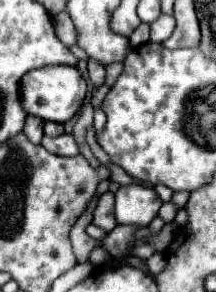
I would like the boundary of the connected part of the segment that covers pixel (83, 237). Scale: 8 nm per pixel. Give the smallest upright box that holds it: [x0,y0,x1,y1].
[71,194,99,262]

